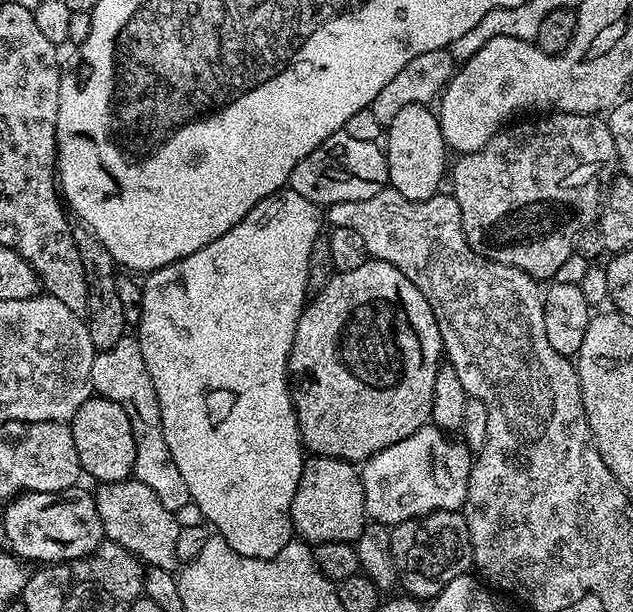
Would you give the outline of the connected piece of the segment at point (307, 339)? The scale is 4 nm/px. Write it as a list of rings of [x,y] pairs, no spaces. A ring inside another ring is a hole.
[[[369,260],[354,268],[354,272],[335,273],[326,284],[326,288],[315,291],[316,298],[305,305],[304,311],[300,313],[298,328],[294,332],[294,344],[288,357],[288,377],[290,382],[290,393],[292,396],[292,409],[296,411],[296,427],[300,429],[300,441],[304,443],[305,451],[309,455],[321,458],[337,458],[343,462],[363,464],[369,458],[374,457],[382,448],[390,448],[390,444],[398,444],[398,440],[406,440],[418,428],[422,428],[432,417],[432,401],[434,400],[434,376],[442,365],[445,357],[444,341],[440,335],[440,329],[436,323],[434,312],[418,292],[418,288],[394,264],[386,264]]]

